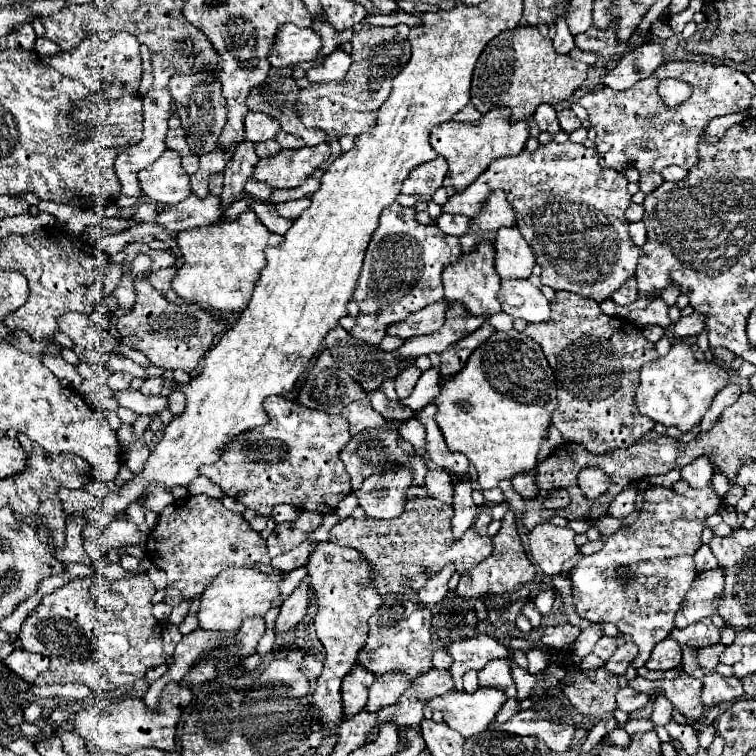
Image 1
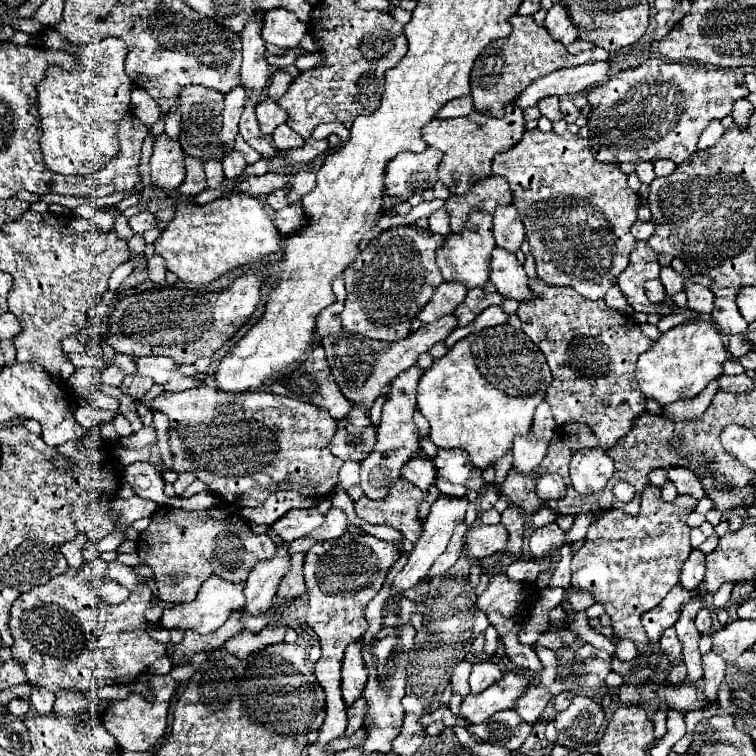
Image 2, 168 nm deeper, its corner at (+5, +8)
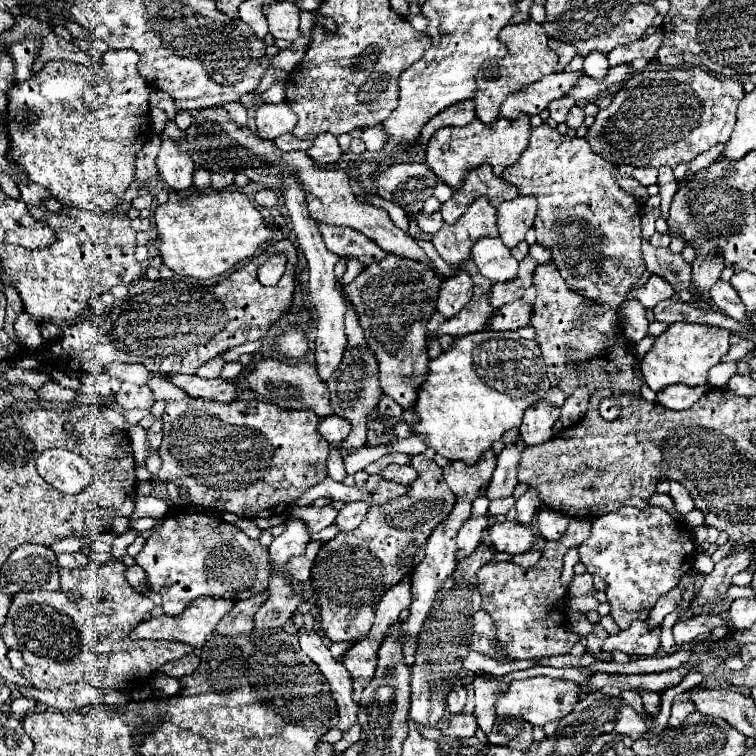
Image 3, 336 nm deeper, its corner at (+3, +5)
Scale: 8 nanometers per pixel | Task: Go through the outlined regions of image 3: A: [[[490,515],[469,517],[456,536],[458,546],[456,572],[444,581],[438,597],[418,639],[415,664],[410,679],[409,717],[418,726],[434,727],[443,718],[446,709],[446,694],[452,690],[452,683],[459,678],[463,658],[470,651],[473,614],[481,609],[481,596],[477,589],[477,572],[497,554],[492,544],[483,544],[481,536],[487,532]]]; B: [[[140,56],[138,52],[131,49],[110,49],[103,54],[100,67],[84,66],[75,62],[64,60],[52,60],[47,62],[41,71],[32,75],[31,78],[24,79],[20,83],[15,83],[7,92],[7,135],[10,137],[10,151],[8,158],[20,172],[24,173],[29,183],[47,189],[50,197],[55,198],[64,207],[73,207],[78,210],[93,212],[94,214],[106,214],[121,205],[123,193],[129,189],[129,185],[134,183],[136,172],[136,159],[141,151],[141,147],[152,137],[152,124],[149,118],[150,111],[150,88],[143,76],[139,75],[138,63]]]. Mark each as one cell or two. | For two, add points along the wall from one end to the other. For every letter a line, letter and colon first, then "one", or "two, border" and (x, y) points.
A: two, border (481, 543), (470, 554), (458, 561)
B: one

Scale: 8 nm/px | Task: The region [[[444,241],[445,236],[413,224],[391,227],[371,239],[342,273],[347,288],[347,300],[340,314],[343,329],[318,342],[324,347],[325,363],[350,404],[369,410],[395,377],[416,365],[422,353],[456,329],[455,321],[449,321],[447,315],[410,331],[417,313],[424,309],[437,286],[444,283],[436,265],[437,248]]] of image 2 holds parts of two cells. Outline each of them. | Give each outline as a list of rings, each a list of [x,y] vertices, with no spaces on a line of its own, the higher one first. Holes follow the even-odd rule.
[[[398,225],[381,231],[359,252],[354,263],[342,273],[347,288],[347,300],[340,314],[342,328],[350,333],[369,339],[395,341],[410,335],[410,325],[417,313],[431,299],[439,284],[444,283],[442,273],[436,265],[437,248],[443,245],[445,236],[429,229],[410,225]]]
[[[447,315],[433,323],[424,324],[421,329],[410,332],[408,337],[395,341],[369,339],[342,329],[334,336],[318,339],[318,342],[324,347],[325,363],[331,368],[331,373],[341,386],[346,400],[354,406],[362,406],[369,410],[395,377],[400,376],[406,369],[412,368],[412,365],[416,365],[417,358],[422,353],[445,340],[454,329],[456,329],[455,321],[449,321],[449,315]]]

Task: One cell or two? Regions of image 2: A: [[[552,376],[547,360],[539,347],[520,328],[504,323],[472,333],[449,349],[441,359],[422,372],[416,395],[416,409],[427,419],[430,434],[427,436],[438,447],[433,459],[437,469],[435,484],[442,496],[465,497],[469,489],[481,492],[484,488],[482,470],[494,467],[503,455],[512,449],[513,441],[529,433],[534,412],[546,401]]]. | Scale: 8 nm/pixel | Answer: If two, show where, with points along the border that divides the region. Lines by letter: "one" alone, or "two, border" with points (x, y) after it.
A: two, border (438, 448), (461, 448), (467, 454), (469, 460), (481, 470)

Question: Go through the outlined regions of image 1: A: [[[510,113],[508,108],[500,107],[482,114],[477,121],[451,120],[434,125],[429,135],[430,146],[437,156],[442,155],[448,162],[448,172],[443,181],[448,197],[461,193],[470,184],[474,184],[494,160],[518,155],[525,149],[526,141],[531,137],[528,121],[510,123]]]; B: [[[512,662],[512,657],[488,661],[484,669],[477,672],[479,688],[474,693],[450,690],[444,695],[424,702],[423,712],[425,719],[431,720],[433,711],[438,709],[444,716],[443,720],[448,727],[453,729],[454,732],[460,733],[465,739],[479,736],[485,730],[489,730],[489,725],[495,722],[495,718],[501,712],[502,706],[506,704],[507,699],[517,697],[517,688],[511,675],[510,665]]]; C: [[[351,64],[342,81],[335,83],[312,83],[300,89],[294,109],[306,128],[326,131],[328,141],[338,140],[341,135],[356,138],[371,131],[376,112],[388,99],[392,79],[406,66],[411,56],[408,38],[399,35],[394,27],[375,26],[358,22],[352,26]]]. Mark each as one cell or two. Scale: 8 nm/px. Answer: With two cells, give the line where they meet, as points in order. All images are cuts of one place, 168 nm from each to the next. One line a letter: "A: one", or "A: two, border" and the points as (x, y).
A: one
B: two, border (479, 688), (500, 688), (509, 697)
C: one

